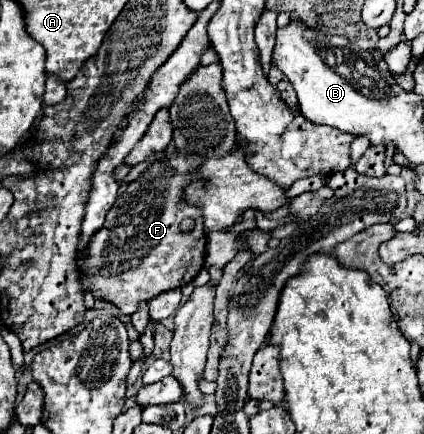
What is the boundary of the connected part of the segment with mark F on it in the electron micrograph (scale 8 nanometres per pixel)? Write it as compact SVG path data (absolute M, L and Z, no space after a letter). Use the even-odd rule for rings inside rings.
M180 151L170 153L118 195L106 215L106 227L102 227L102 231L94 235L94 243L90 243L90 259L86 259L86 263L80 261L86 291L92 291L96 299L114 303L122 313L132 315L140 301L150 301L194 279L204 263L206 233L202 231L200 211L178 203L178 195L182 195L182 175L202 161L204 159L186 159L186 153ZM186 217L194 219L190 233L180 229Z

